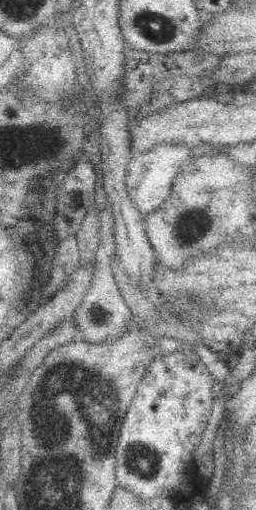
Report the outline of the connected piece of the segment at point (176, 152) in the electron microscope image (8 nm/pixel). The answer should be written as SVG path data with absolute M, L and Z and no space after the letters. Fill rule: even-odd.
M161 142L164 146L158 145L156 147L157 153L152 153L147 157L141 157L141 162L137 160L133 166L133 162L129 162L129 172L127 172L127 186L128 194L134 203L135 207L142 213L153 212L157 208L161 208L161 204L165 205L167 198L171 194L171 186L173 180L181 166L187 162L187 158L191 156L193 151L184 144L166 144ZM135 168L135 170L133 170ZM175 174L175 176L173 176Z

